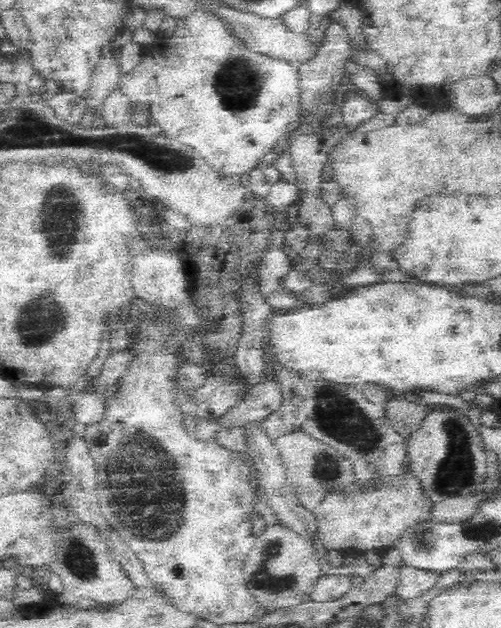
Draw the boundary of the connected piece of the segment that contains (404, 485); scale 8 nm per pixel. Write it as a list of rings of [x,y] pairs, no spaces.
[[[405,470],[393,476],[377,475],[363,485],[363,489],[369,491],[353,491],[349,495],[327,493],[312,510],[317,522],[317,533],[327,551],[348,549],[356,556],[362,550],[393,547],[408,527],[431,519],[433,503],[425,495],[419,478],[411,471]]]

